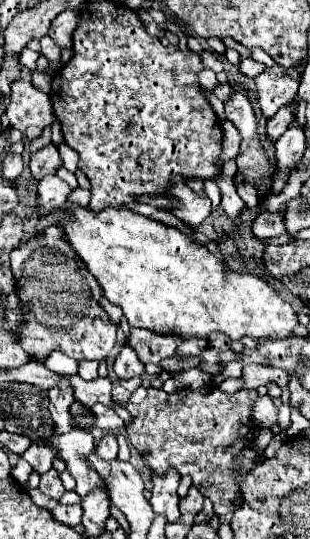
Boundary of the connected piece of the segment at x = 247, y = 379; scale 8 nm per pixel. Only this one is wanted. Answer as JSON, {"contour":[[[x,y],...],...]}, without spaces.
{"contour":[[[248,363],[242,369],[242,379],[246,389],[258,389],[260,385],[266,385],[268,381],[276,381],[282,389],[282,403],[288,403],[288,373],[274,367],[264,367],[258,363]]]}

